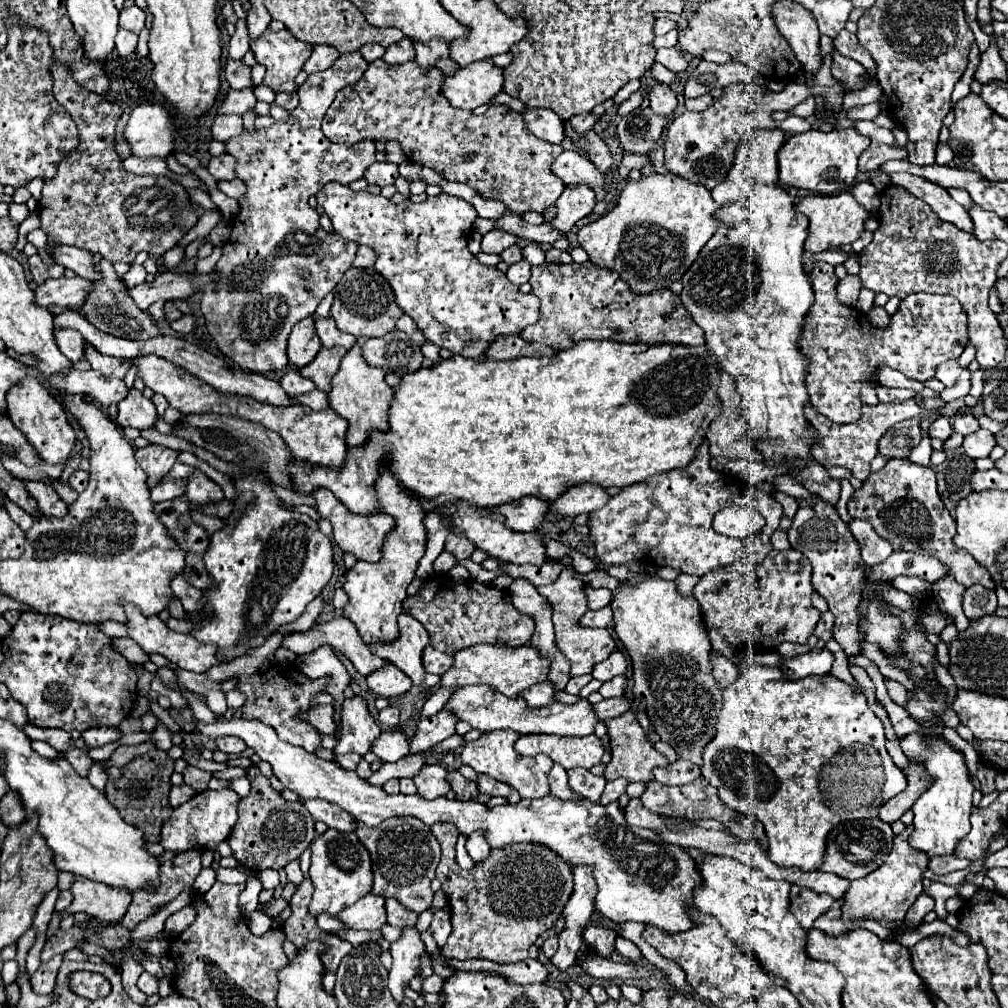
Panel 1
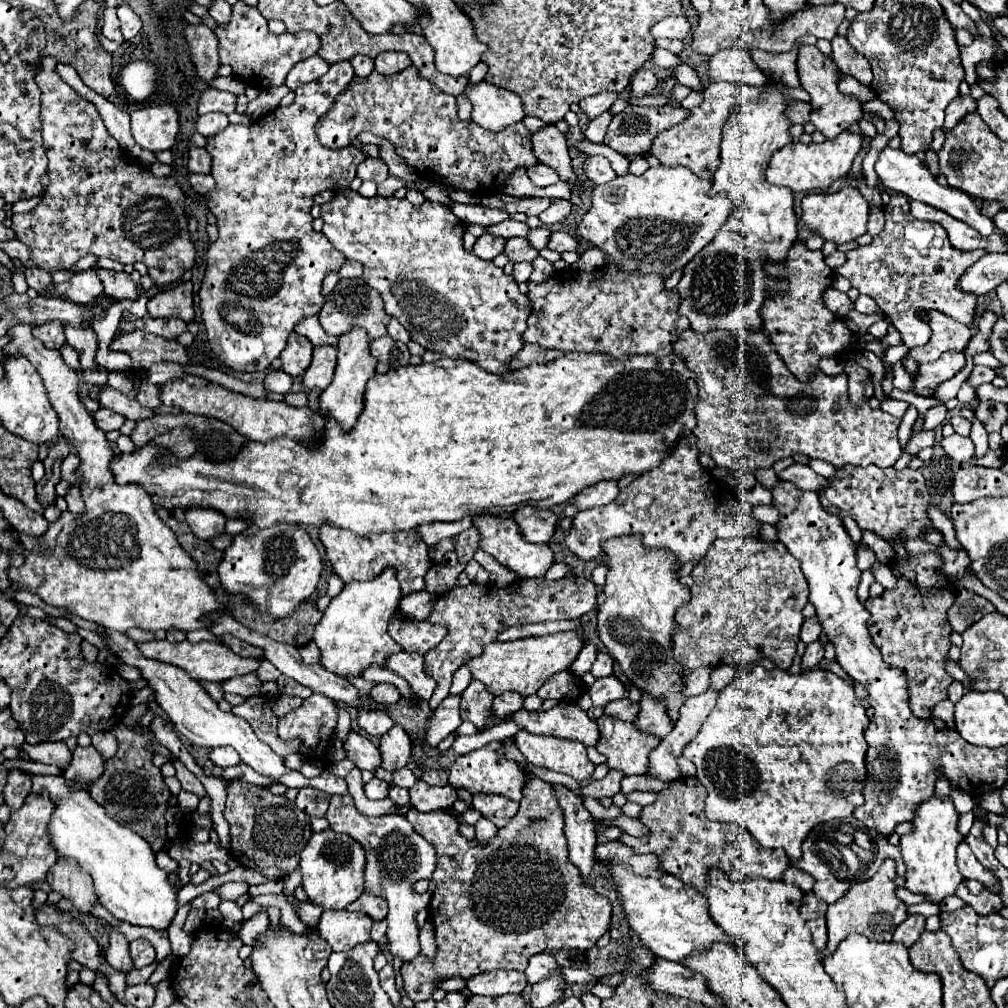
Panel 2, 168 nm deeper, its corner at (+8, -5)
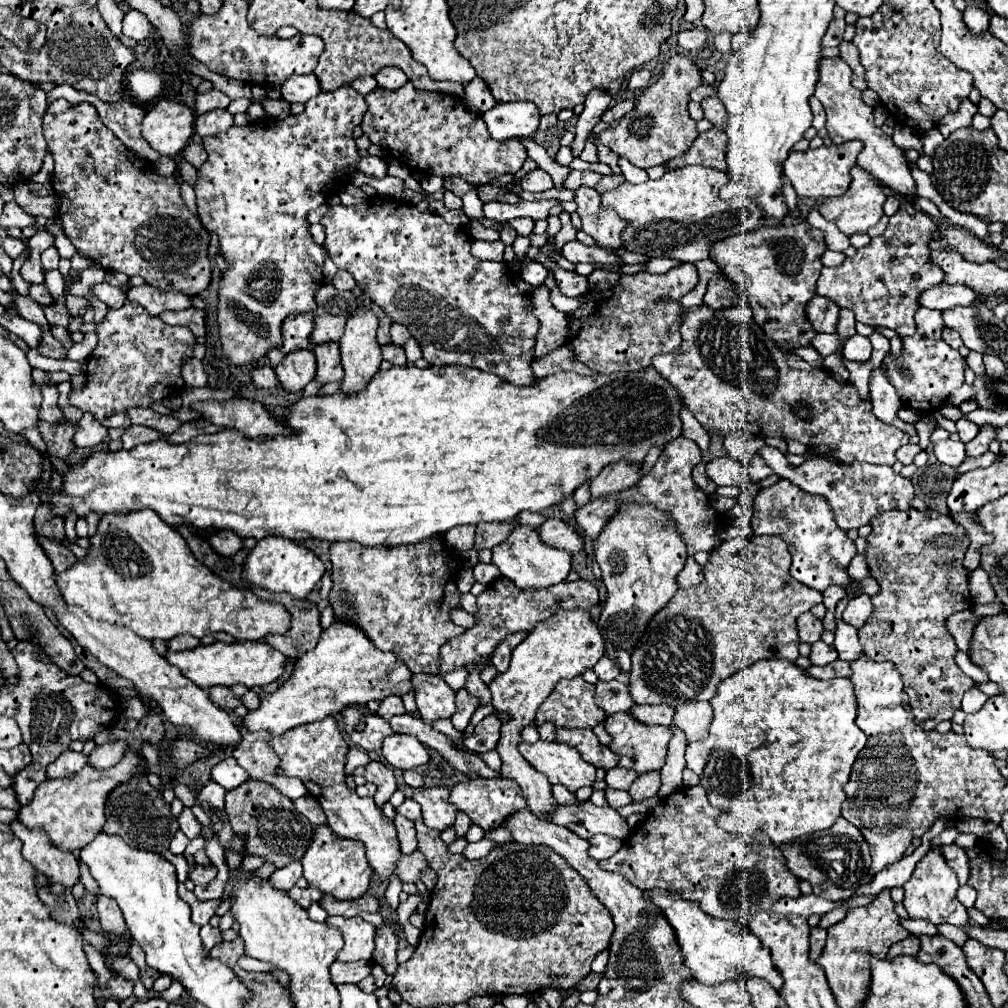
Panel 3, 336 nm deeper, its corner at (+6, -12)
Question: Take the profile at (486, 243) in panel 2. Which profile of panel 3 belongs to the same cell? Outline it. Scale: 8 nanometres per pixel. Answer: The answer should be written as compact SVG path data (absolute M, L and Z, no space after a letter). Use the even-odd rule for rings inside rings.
M474 240L474 242L472 242L472 254L474 254L478 260L494 260L494 262L502 262L504 244L502 244L502 240L498 240L498 242Z

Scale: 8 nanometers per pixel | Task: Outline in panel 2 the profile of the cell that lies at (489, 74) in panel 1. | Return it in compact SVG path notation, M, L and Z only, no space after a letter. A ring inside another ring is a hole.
M488 81L468 83L464 97L472 103L472 121L484 129L498 131L524 119L520 97Z

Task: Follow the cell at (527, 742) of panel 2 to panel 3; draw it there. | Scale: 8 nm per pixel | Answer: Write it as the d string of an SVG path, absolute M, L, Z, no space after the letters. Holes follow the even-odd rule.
M538 740L536 744L522 742L518 748L538 772L548 776L550 784L564 784L570 792L576 792L582 786L592 786L596 780L596 768L568 744Z

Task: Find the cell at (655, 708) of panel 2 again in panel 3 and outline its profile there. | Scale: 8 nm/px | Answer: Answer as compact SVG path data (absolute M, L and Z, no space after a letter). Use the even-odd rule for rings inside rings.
M752 536L752 538L730 538L726 540L724 544L720 544L714 552L710 552L710 558L704 566L704 580L694 586L694 588L680 588L672 600L660 610L656 612L642 638L638 640L638 644L632 648L632 668L630 668L630 694L634 698L636 704L670 704L670 706L680 706L680 704L688 704L688 702L696 702L696 700L712 700L716 696L716 690L718 690L718 684L732 676L734 672L742 670L742 668L748 668L752 666L754 662L758 660L764 660L764 658L784 658L784 660L790 660L790 662L796 662L796 658L800 656L798 654L798 644L800 644L800 638L798 638L798 632L796 632L796 616L800 616L802 612L808 612L812 606L820 604L822 602L822 594L816 592L814 588L804 588L804 584L796 584L796 580L792 580L792 576L788 576L788 568L790 568L790 556L788 556L788 548L784 544L784 540L776 538L776 536Z

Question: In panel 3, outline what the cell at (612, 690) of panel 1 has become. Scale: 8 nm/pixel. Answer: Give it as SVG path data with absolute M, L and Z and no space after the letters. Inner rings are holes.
M620 680L610 682L596 682L596 704L604 708L608 714L626 712L634 706L630 690Z

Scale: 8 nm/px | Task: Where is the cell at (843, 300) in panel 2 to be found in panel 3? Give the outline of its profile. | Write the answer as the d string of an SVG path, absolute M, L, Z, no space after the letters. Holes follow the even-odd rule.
M814 296L806 306L806 316L808 316L812 328L816 328L816 332L828 332L828 334L836 332L838 312L840 312L840 308L824 296Z

